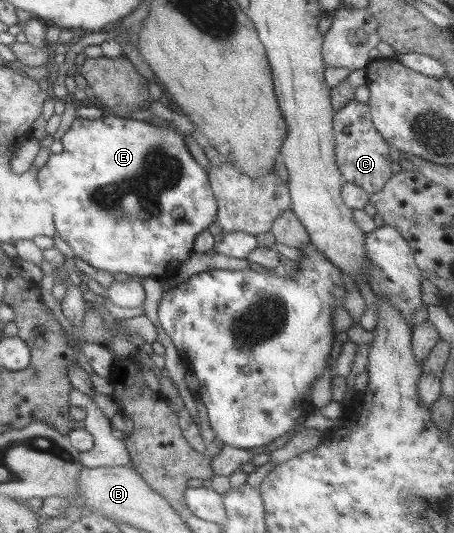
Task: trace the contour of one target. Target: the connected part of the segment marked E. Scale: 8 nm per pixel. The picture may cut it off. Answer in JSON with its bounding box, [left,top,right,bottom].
[36,114,217,278]

